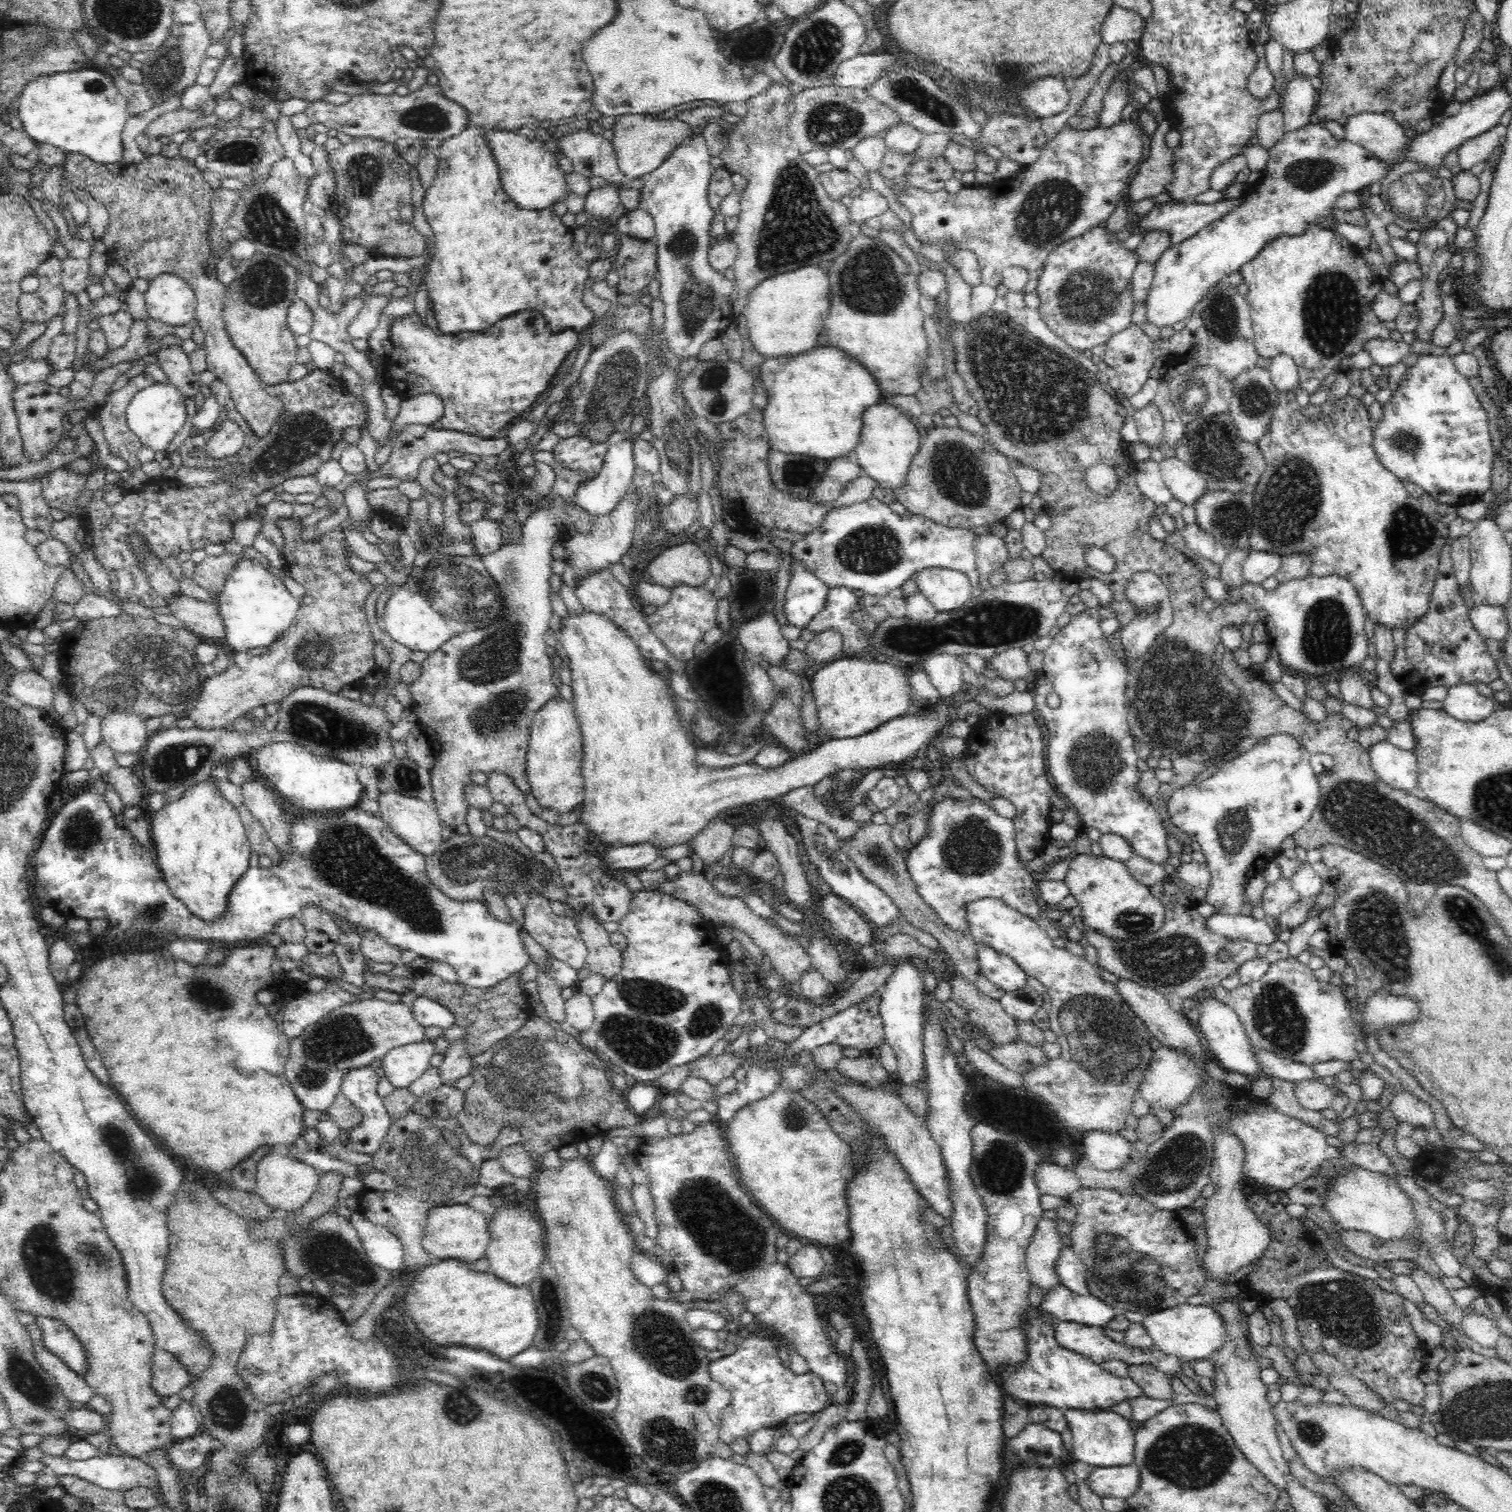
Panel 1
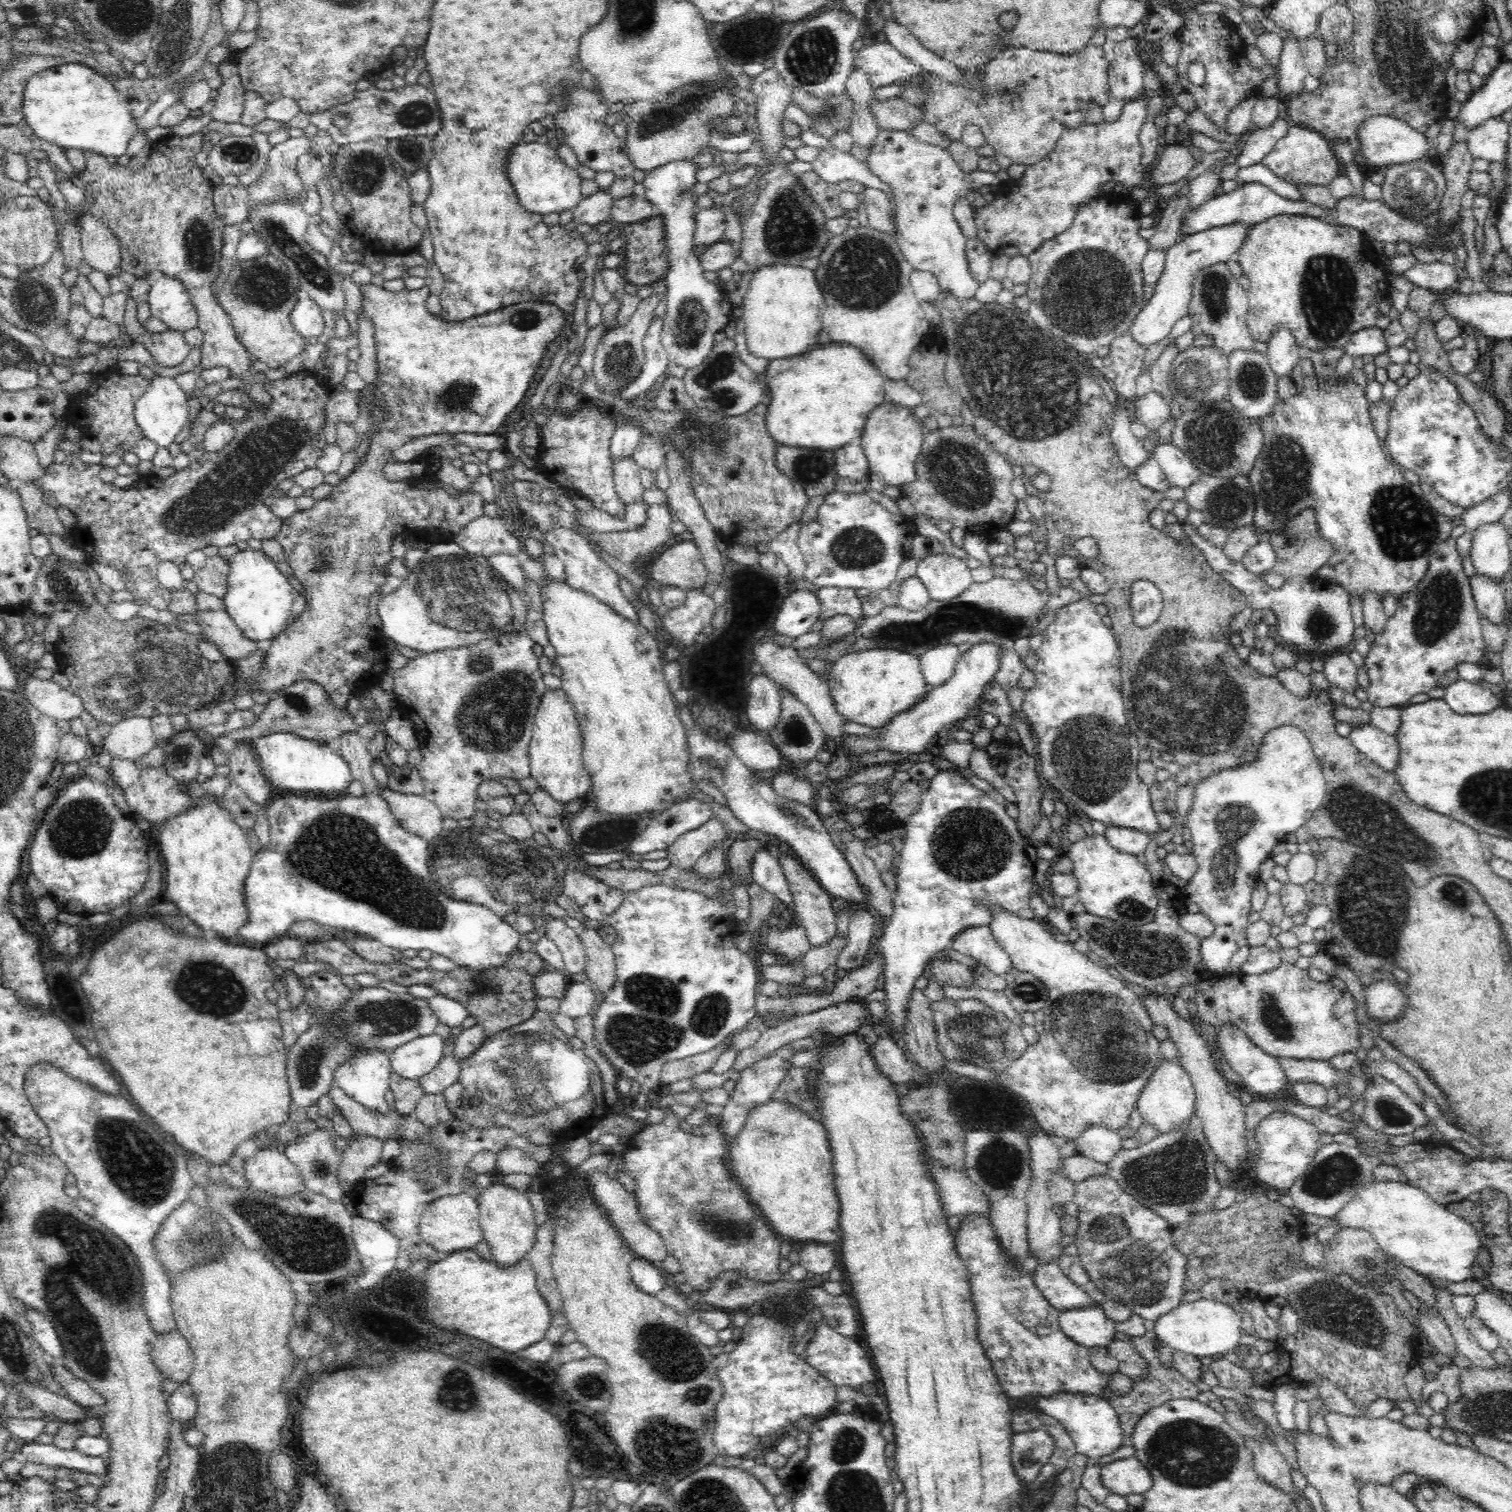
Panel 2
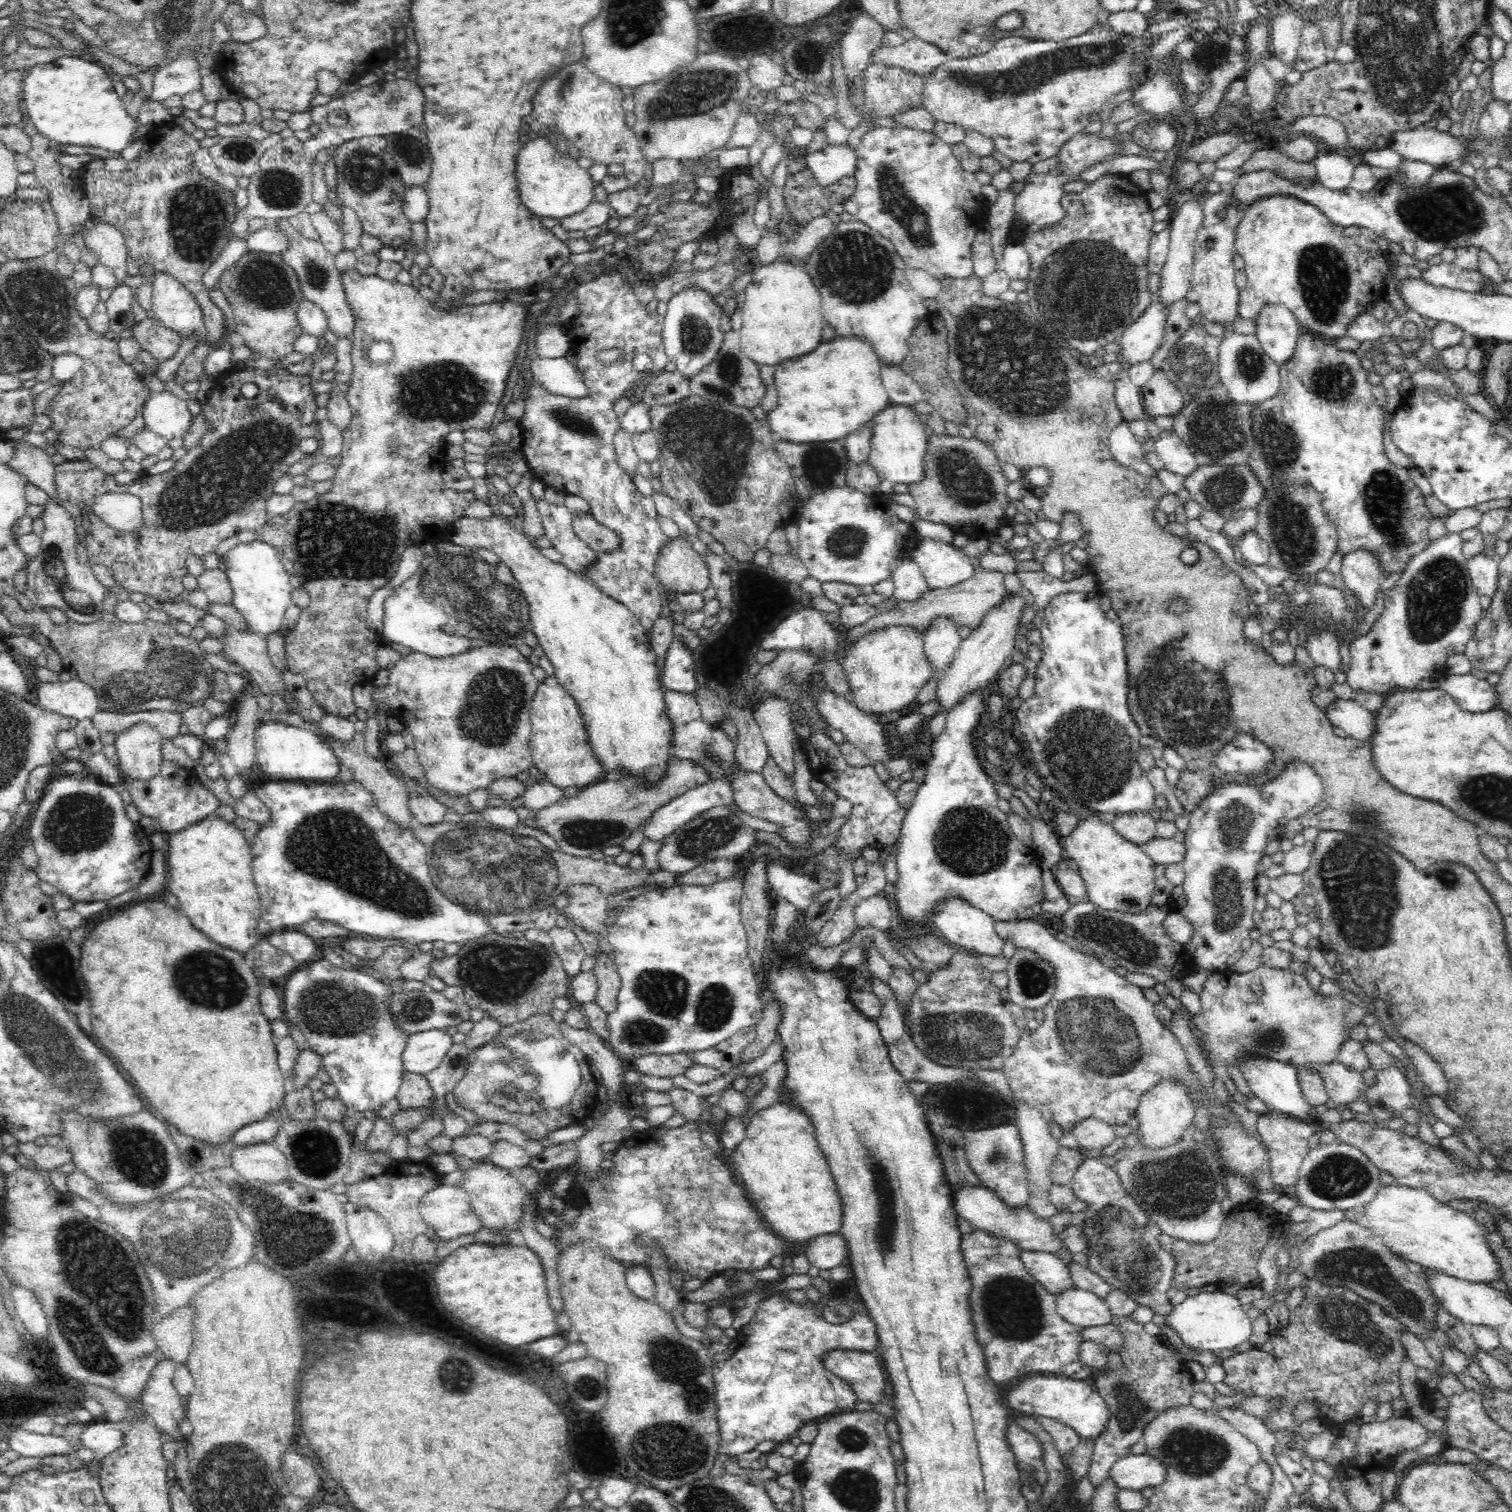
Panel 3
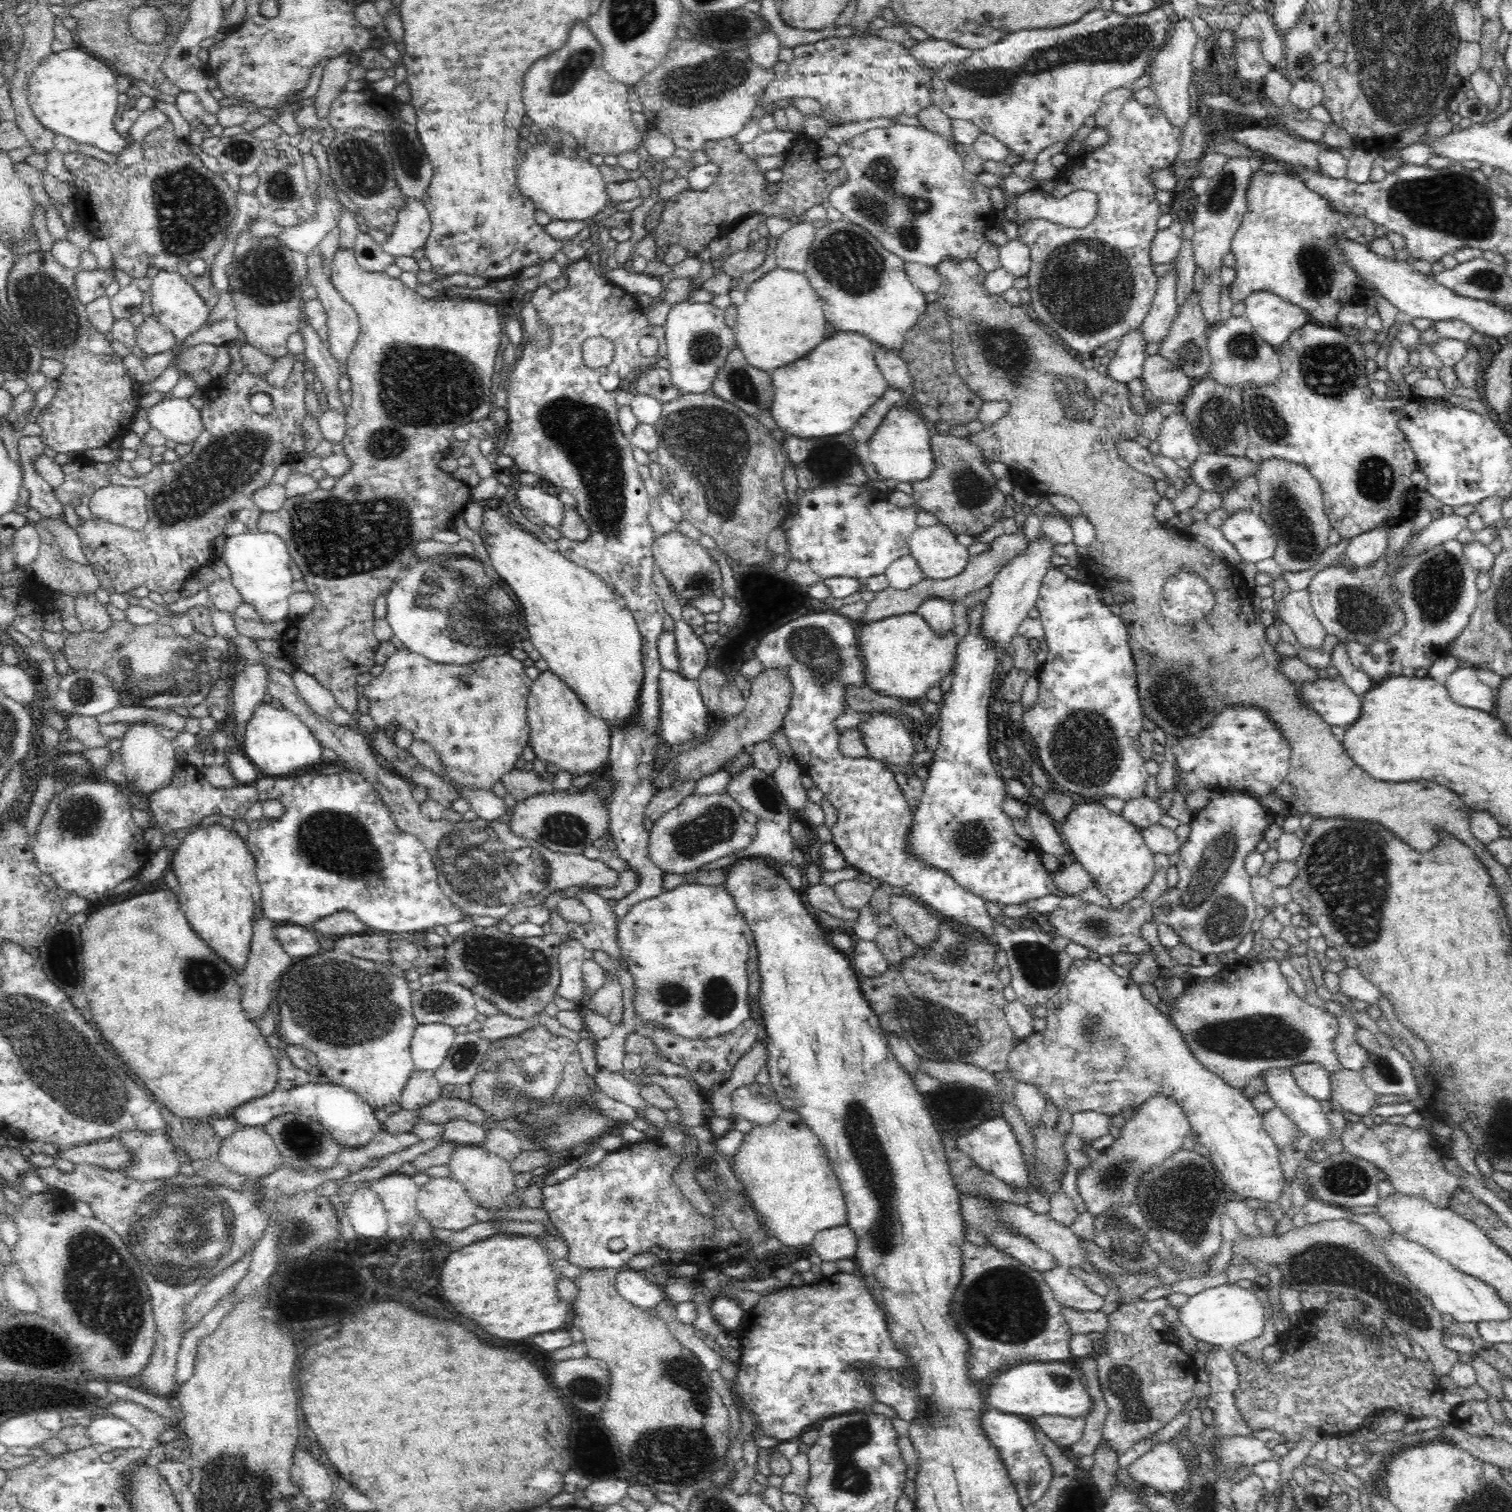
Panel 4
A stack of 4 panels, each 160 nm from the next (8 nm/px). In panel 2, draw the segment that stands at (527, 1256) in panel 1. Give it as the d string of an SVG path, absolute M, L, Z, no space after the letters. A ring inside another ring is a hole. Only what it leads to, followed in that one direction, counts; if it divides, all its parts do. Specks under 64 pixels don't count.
M494 1182L482 1190L477 1196L477 1201L483 1240L489 1244L493 1260L500 1267L509 1267L526 1259L536 1242L538 1226L535 1221L536 1213L524 1191Z

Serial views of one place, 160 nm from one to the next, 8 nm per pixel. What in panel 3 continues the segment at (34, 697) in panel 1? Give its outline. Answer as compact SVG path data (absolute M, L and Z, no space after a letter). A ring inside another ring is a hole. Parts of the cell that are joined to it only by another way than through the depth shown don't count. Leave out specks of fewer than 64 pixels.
M80 679L40 683L37 686L38 706L77 721L92 718L99 711L101 696Z

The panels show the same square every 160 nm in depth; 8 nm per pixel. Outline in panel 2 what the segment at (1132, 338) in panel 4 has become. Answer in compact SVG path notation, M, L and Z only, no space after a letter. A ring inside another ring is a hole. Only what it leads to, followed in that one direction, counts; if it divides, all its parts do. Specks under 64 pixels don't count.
M1236 222L1210 228L1209 231L1198 232L1194 235L1186 235L1167 250L1166 266L1162 276L1158 278L1153 295L1148 298L1146 304L1135 316L1134 324L1129 328L1132 338L1141 346L1152 346L1164 340L1177 320L1189 314L1189 302L1191 299L1191 286L1195 272L1212 264L1226 264L1234 253L1242 248L1242 243L1249 231L1248 224Z

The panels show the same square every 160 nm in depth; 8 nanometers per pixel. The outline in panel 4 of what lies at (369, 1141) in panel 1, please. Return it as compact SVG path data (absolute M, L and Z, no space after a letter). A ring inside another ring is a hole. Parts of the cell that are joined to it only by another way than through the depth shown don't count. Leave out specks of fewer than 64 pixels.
M328 950L327 952L318 952L316 956L302 957L295 960L289 970L282 976L281 982L277 988L278 1005L280 1005L280 1024L277 1026L278 1036L282 1039L284 1044L300 1044L305 1046L307 1050L311 1050L316 1054L321 1075L328 1077L333 1085L340 1085L356 1092L360 1095L366 1104L376 1108L388 1106L388 1104L396 1104L401 1099L402 1091L410 1076L417 1070L412 1060L410 1052L412 1036L419 1025L416 1018L414 1018L413 1005L411 997L413 991L409 985L409 976L400 978L394 976L390 972L391 965L389 963L373 962L372 960L358 959L346 952Z

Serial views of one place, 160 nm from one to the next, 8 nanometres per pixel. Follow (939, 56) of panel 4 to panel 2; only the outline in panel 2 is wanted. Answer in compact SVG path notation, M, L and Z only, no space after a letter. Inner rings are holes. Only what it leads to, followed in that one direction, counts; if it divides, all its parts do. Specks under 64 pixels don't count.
M887 42L866 44L855 56L853 66L868 75L875 89L908 81L914 74L923 71L922 67Z

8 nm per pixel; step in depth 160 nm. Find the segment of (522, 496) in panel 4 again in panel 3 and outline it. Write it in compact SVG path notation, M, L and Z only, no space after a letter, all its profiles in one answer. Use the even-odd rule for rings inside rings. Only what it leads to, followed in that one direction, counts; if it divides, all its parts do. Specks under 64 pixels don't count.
M536 500L536 509L542 519L545 535L560 554L561 563L576 575L584 577L585 568L596 558L597 552L580 541L572 527L573 511L566 506L556 506L546 500Z

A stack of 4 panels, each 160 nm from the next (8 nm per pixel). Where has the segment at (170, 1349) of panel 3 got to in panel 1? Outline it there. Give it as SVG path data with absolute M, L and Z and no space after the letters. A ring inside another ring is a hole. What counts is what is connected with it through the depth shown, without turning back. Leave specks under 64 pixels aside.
M156 1349L151 1358L152 1361L152 1389L160 1395L160 1399L179 1394L184 1387L190 1386L192 1377L182 1367L178 1357L166 1352L166 1350Z

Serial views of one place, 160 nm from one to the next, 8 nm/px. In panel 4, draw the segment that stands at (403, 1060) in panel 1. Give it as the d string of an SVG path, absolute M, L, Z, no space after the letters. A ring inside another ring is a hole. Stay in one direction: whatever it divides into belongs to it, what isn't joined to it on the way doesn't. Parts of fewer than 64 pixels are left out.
M419 1024L410 1046L415 1068L436 1071L443 1064L456 1035L454 1029L446 1024Z

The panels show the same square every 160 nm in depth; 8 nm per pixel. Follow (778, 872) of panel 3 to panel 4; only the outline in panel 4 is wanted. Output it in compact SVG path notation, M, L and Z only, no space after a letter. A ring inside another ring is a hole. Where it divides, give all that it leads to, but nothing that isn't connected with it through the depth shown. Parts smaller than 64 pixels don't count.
M823 883L816 885L805 884L806 902L816 908L823 910L827 914L831 914L834 918L840 918L844 922L858 922L860 912L856 909L848 909L842 905L842 901L838 899L834 887L829 887Z

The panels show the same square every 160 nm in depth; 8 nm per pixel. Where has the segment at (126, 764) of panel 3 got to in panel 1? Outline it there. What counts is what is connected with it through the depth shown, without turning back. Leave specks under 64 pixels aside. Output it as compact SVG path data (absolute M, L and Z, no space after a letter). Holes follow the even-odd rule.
M112 712L101 719L101 737L116 754L141 754L150 735L143 718L126 712Z

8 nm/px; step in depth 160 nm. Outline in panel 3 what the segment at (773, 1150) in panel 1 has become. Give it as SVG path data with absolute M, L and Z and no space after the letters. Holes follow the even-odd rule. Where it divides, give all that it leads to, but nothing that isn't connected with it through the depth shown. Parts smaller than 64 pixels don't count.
M780 1102L757 1111L751 1115L742 1142L726 1156L732 1173L743 1184L747 1198L750 1198L765 1225L788 1246L804 1246L817 1236L840 1233L843 1224L842 1198L825 1154L818 1146L814 1125L810 1122L810 1117L802 1111Z

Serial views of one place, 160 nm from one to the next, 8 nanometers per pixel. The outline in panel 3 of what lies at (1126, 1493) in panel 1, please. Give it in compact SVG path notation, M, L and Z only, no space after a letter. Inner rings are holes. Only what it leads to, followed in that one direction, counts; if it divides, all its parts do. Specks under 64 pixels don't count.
M1130 1454L1112 1466L1109 1476L1121 1490L1158 1487L1167 1480L1166 1464L1150 1454Z

